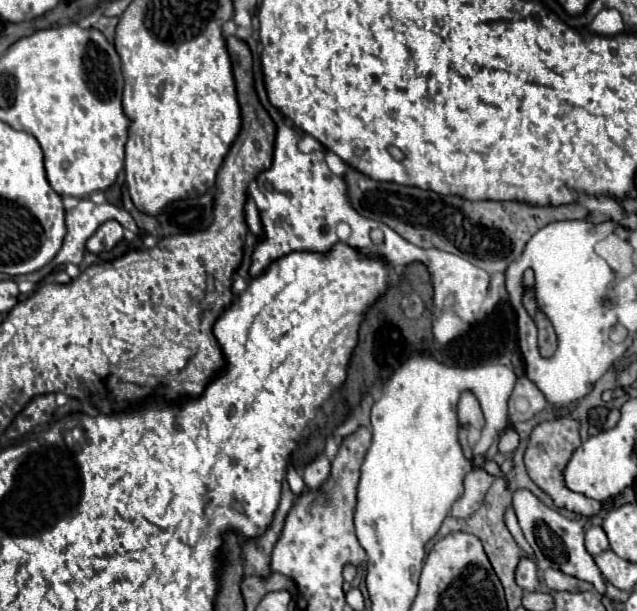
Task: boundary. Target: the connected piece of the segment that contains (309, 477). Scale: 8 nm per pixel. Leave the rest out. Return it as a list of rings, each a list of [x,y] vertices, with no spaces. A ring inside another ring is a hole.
[[[319,454],[311,464],[307,464],[303,468],[303,480],[309,488],[317,488],[321,482],[327,480],[329,476],[329,470],[331,470],[331,464],[327,460],[325,454]]]

